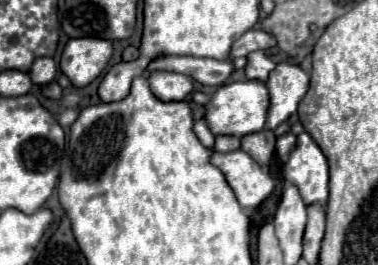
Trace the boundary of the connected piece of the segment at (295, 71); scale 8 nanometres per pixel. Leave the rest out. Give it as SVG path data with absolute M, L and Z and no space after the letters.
M282 62L274 68L266 84L270 94L270 106L264 130L274 130L298 110L298 104L304 98L308 84L310 78L298 64Z

